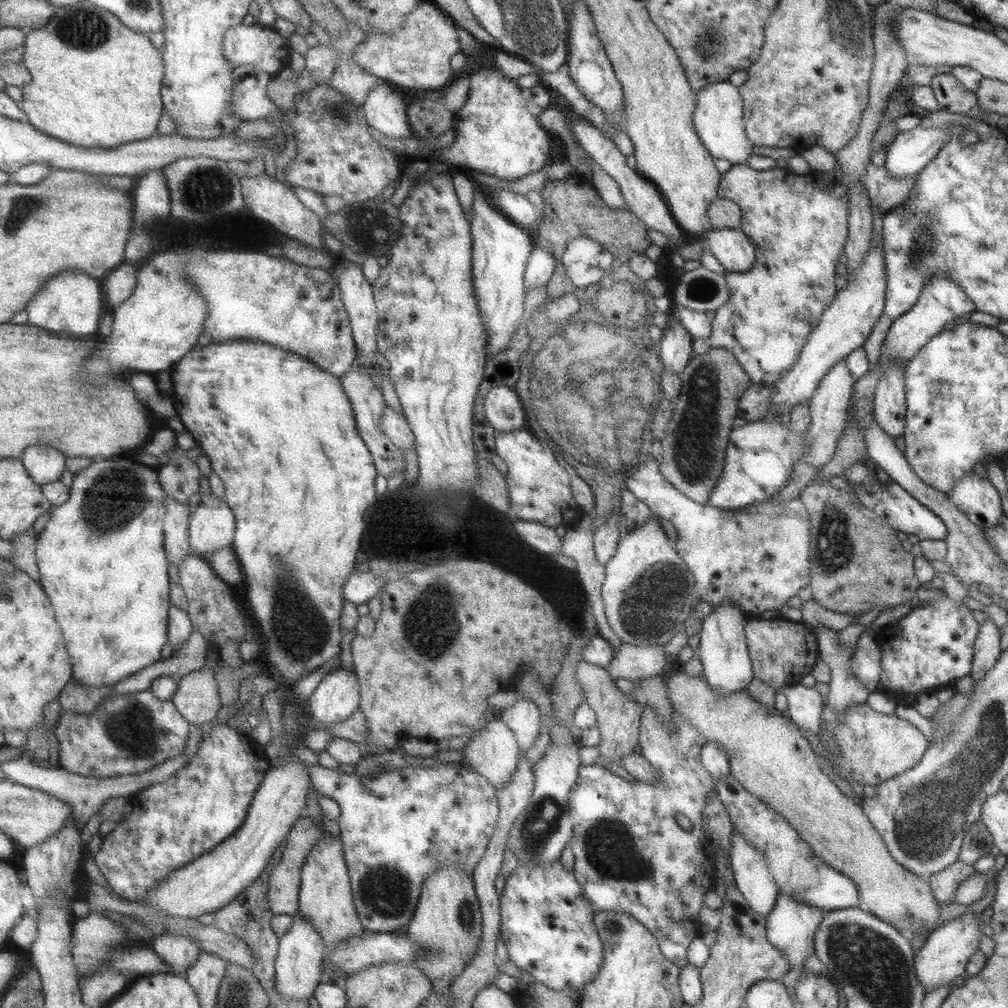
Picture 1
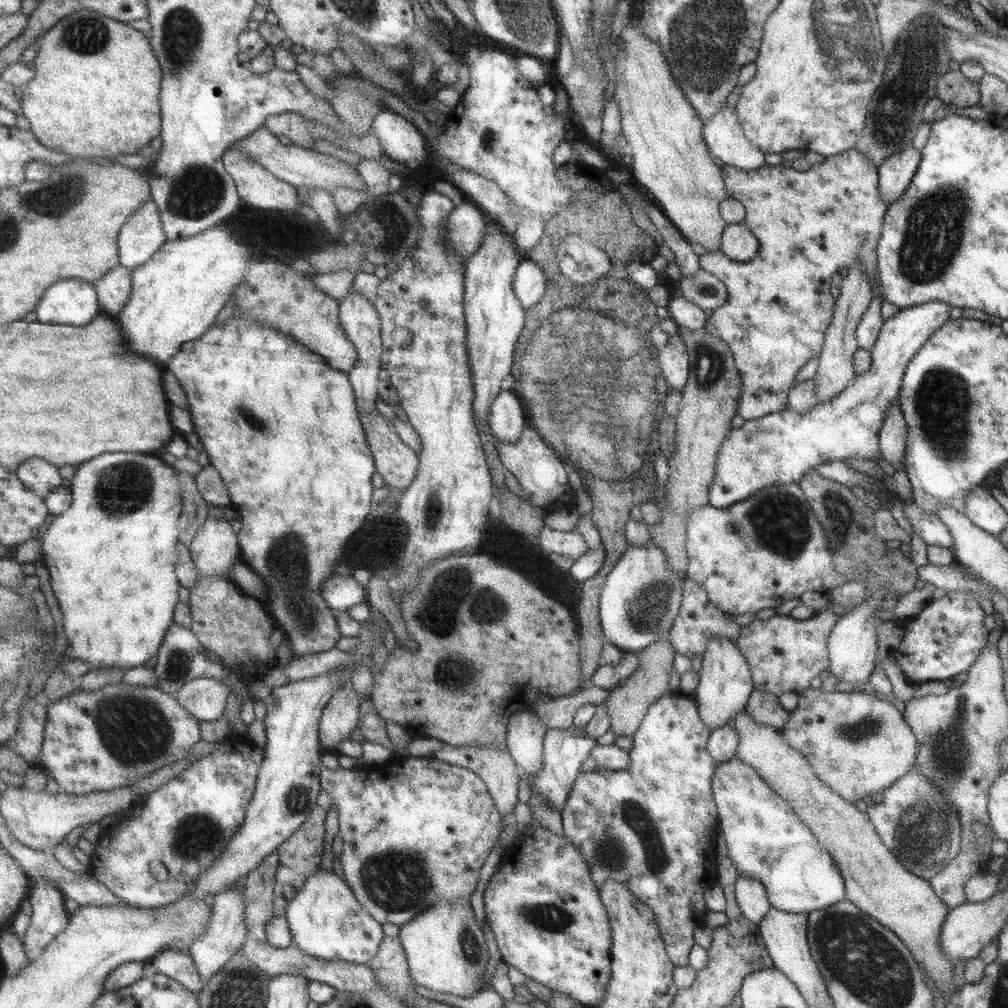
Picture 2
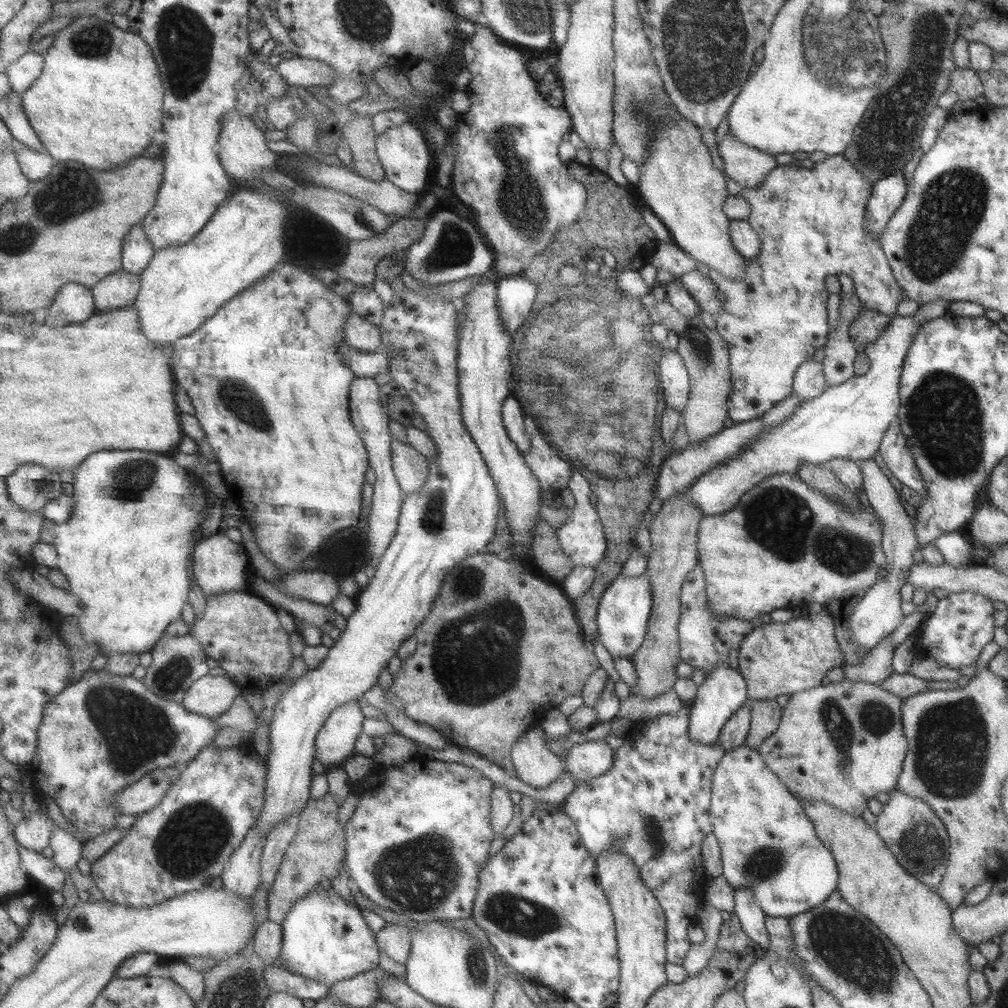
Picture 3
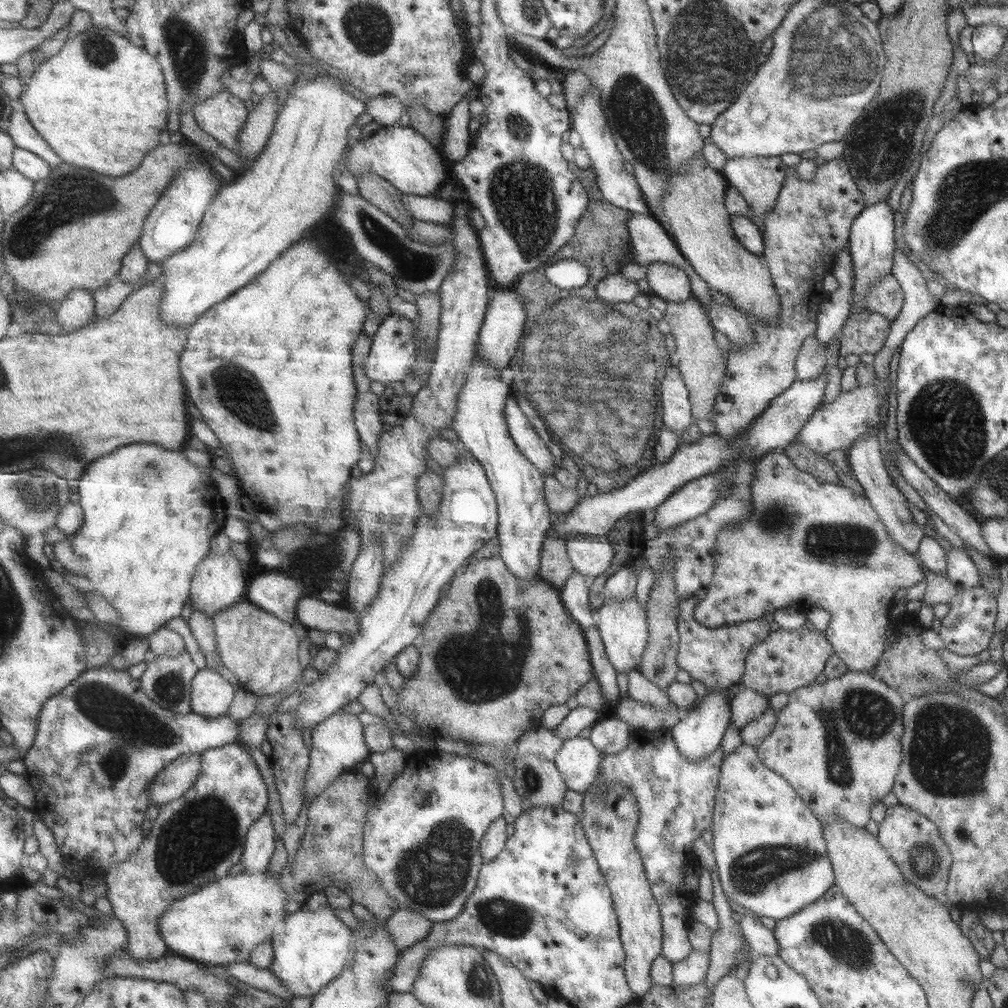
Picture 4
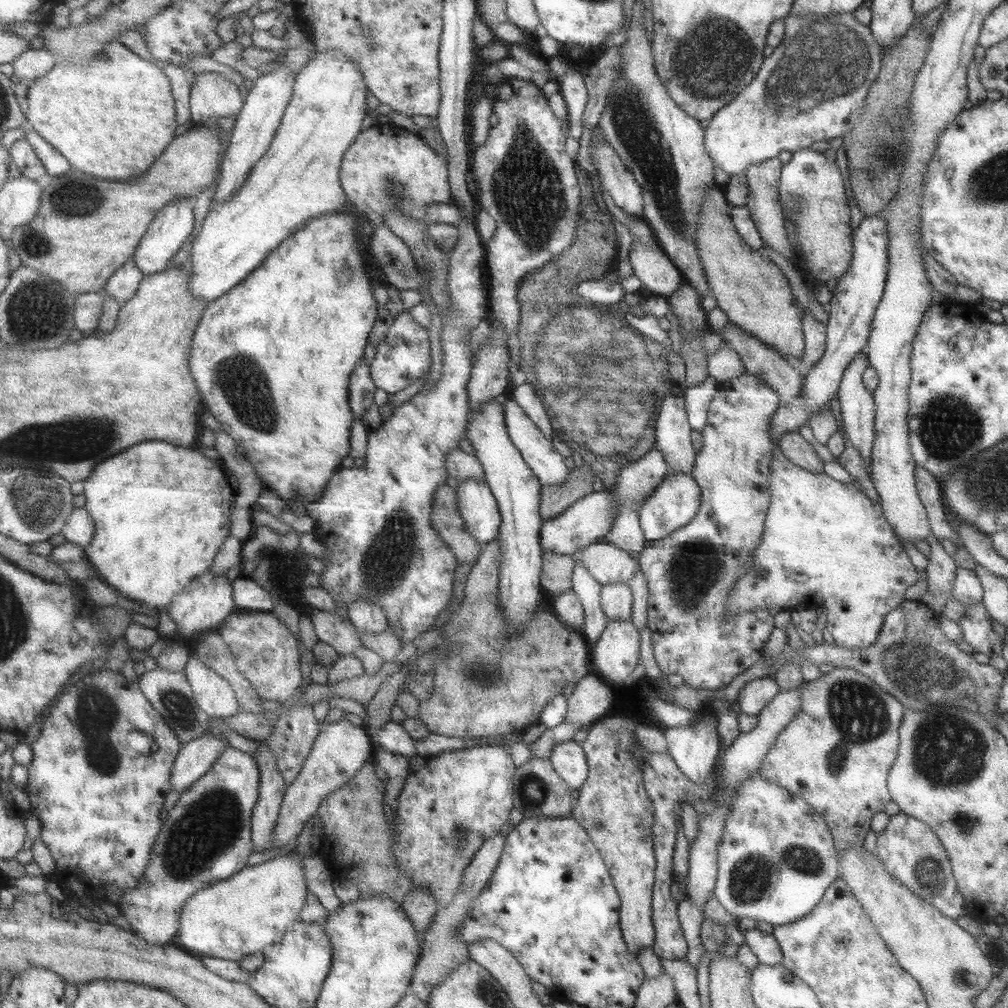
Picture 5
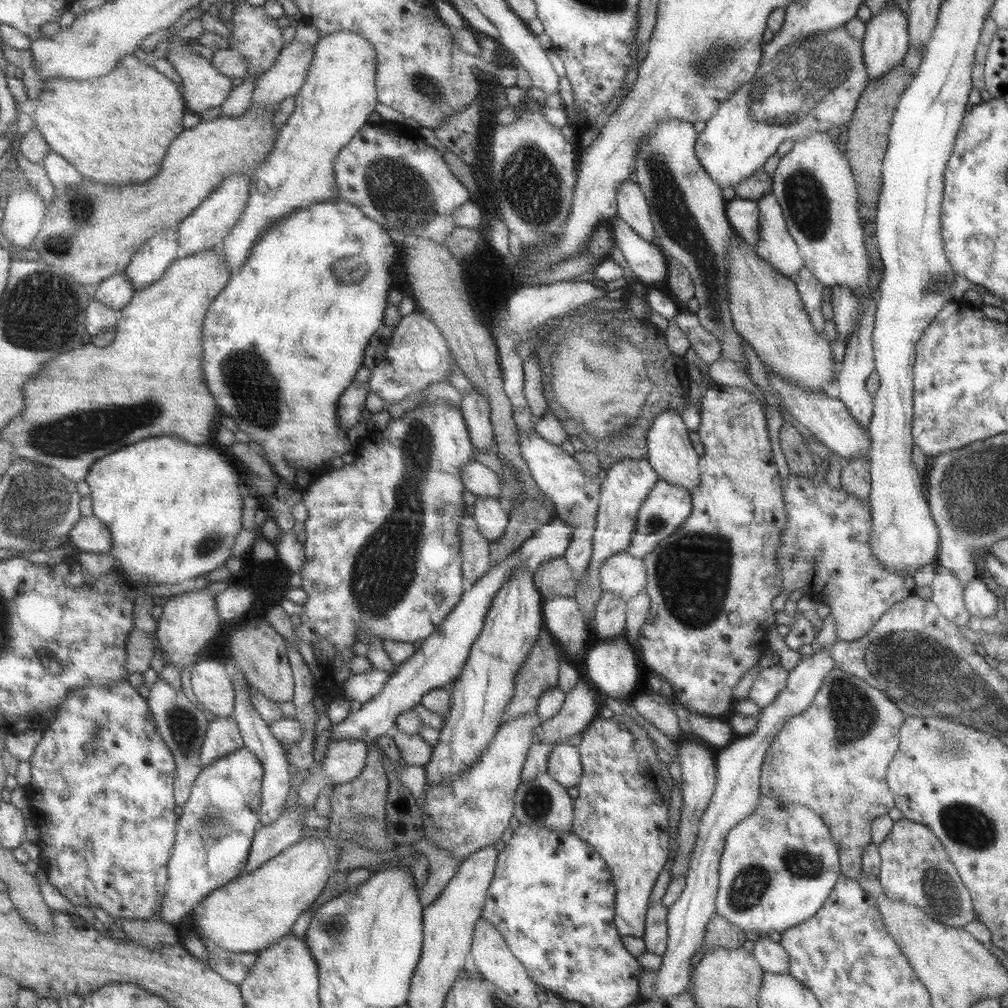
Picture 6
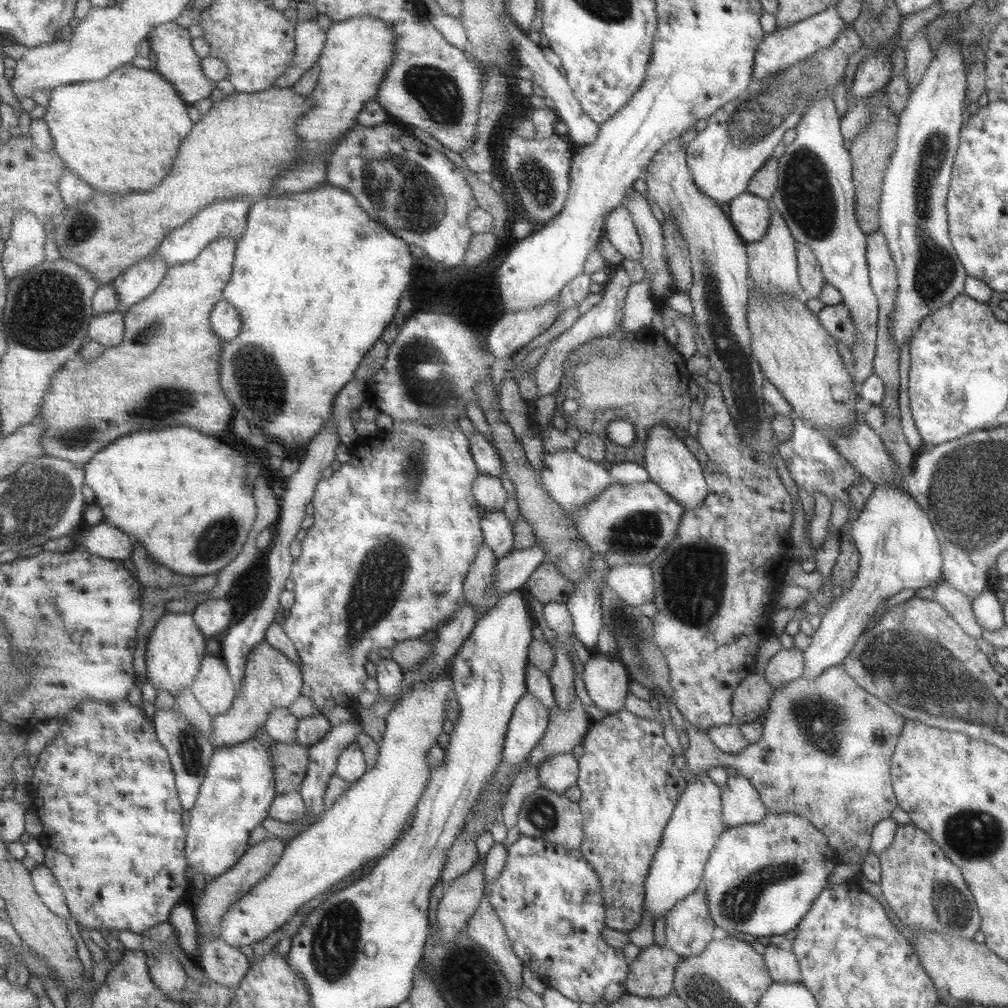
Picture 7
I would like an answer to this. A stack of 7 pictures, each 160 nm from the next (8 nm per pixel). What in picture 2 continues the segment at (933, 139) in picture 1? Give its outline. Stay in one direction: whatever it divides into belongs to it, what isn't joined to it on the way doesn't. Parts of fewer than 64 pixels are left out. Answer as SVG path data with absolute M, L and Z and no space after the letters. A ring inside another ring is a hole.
M912 146L889 156L878 167L878 192L882 201L892 205L902 197L915 177L920 157L921 151L916 151Z

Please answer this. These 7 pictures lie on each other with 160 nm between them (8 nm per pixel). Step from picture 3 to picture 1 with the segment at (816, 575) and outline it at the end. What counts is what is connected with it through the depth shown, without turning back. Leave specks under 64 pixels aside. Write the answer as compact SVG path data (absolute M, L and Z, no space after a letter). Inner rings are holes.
M648 454L646 462L637 461L635 468L629 471L627 489L635 494L637 500L645 502L653 515L670 520L675 526L679 539L673 544L674 548L694 575L696 591L702 601L712 606L718 606L720 602L736 602L742 613L749 617L759 616L766 611L782 609L789 598L810 585L811 522L801 497L783 501L770 497L761 503L732 510L700 504L682 494L664 478L658 461L651 454Z

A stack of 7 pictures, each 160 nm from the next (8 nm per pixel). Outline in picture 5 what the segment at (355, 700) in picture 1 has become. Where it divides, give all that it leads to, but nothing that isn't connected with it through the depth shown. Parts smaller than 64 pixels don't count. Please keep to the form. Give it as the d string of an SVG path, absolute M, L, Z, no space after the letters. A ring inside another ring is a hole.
M340 719L328 725L319 725L319 733L314 746L302 767L303 773L289 786L285 798L285 807L269 846L274 848L288 848L297 838L301 838L302 830L309 818L318 814L322 801L341 786L357 776L364 768L367 760L374 756L376 747L371 737L366 733L366 726L356 726L351 721Z

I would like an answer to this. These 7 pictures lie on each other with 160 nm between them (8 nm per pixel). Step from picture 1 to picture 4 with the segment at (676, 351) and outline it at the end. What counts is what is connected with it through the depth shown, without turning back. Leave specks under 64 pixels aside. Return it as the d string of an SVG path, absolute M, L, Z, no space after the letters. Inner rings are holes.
M677 367L667 368L660 383L663 424L674 434L682 436L694 422L687 386Z

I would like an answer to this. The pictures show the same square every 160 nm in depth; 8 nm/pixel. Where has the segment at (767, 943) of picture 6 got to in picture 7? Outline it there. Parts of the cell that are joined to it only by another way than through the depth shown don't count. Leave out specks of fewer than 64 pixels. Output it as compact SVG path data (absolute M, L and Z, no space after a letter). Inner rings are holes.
M768 946L763 954L771 977L776 982L800 983L801 968L797 956L778 946Z

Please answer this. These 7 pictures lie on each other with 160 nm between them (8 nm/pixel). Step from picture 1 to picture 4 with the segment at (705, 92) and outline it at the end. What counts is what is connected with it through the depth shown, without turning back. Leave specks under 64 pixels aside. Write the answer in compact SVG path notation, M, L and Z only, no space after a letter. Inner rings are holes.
M738 156L728 158L722 171L730 185L735 186L746 200L750 211L757 217L770 215L776 207L776 199L780 194L788 167L780 157L774 156Z

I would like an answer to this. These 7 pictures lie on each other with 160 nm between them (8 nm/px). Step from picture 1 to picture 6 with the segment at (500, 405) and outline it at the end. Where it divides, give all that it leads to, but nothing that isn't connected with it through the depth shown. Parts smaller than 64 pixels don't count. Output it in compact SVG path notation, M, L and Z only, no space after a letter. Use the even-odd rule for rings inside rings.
M519 430L519 439L522 456L532 473L534 482L544 496L554 503L557 510L556 516L571 526L570 546L563 558L572 568L577 586L580 586L580 580L586 576L588 564L593 556L593 534L597 525L601 481L597 476L594 480L587 477L581 464L573 456L568 455L561 446L542 438L535 430L531 432Z

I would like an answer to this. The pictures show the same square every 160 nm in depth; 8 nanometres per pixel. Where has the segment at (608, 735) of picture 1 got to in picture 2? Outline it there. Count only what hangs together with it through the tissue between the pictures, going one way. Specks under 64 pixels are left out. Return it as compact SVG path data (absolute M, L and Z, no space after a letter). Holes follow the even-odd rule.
M669 634L657 638L650 645L639 651L639 665L628 678L625 686L616 686L608 691L608 699L604 704L608 707L611 728L615 732L615 738L619 736L634 736L648 709L660 697L669 694L670 674L673 671L674 655L677 650L670 642Z

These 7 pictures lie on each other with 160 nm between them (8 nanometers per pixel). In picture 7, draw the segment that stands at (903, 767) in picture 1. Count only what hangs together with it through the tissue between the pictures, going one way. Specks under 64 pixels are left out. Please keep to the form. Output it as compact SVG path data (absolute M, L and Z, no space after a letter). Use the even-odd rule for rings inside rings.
M842 664L825 668L812 680L800 676L778 688L773 692L764 716L762 738L738 754L722 752L707 732L687 722L689 747L684 755L688 767L681 771L683 777L689 782L692 777L705 774L716 766L738 770L760 793L769 812L802 816L826 836L842 864L862 863L871 850L871 836L876 824L891 818L892 811L899 807L897 796L894 796L891 761L907 719L883 700L863 690Z

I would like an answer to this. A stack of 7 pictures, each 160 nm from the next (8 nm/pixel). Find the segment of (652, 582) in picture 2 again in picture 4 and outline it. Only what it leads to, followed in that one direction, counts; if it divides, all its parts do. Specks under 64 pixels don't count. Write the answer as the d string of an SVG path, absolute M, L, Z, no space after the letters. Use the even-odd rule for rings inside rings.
M635 597L632 600L613 600L612 602L606 600L597 612L597 628L610 664L621 676L637 669L648 646L647 608L643 608Z

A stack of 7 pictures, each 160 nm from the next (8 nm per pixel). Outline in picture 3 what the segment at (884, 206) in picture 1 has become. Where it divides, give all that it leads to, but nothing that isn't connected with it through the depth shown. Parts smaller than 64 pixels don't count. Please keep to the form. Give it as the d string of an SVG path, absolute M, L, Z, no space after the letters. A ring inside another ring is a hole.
M843 154L829 155L812 169L798 162L778 165L758 188L742 188L729 177L727 187L734 196L742 196L750 204L747 221L762 241L760 254L747 264L745 278L729 280L717 270L708 270L714 284L728 296L723 302L723 312L719 312L716 318L716 330L729 348L733 387L729 394L728 417L739 423L761 417L784 400L793 391L798 367L805 360L812 359L816 350L824 349L831 330L827 309L829 292L824 283L826 276L850 275L861 305L891 319L897 317L898 305L908 298L892 272L880 238L871 236L865 229L866 204L873 187Z

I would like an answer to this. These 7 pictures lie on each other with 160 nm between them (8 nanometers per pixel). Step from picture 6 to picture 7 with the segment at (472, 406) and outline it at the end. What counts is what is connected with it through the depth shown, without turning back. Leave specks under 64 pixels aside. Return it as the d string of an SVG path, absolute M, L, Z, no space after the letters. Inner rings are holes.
M475 430L469 439L469 445L479 474L500 477L504 466L494 444L490 444L479 430Z

